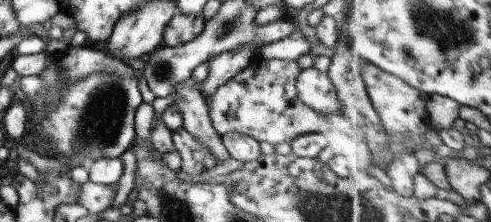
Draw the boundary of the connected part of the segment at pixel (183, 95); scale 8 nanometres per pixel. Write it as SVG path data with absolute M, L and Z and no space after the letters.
M181 81L174 85L172 98L183 116L183 127L205 145L211 155L222 164L231 155L225 148L221 136L213 129L209 107L202 93L192 88L192 81Z

